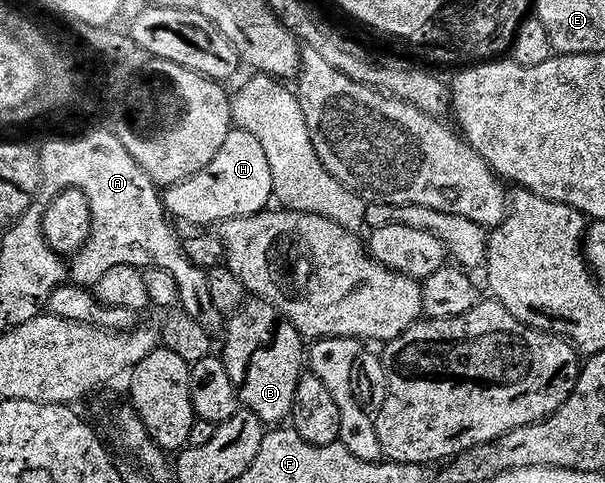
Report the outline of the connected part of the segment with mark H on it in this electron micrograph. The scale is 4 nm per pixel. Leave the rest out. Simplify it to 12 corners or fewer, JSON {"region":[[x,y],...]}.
{"region":[[232,129],[202,172],[163,191],[177,223],[263,214],[270,160]]}

